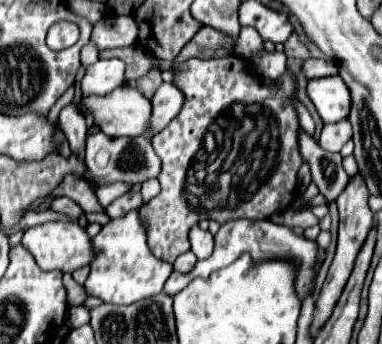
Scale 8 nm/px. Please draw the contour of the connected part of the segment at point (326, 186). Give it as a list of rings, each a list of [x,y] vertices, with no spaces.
[[[299,127],[299,153],[303,161],[311,167],[313,183],[327,197],[329,203],[335,201],[349,181],[341,165],[341,155],[319,149],[319,143],[303,127]]]

